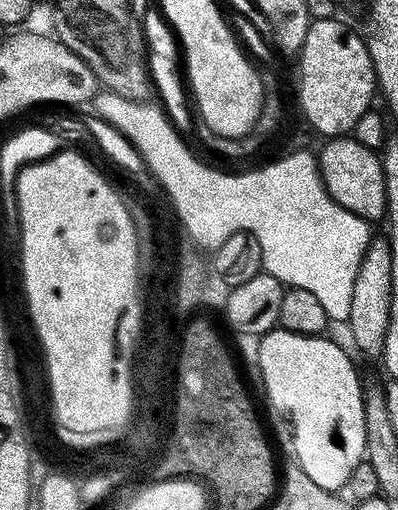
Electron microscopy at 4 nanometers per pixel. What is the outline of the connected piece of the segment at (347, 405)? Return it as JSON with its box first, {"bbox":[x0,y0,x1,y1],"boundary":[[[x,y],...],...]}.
{"bbox":[257,326,366,493],"boundary":[[[282,326],[265,332],[261,336],[260,356],[257,371],[263,375],[263,388],[267,391],[267,404],[275,412],[283,415],[287,428],[291,431],[293,458],[300,464],[305,474],[317,482],[317,486],[338,493],[351,483],[353,470],[364,463],[366,446],[366,422],[364,385],[359,385],[359,376],[347,357],[347,352],[339,344],[326,340],[326,335],[307,335],[291,332]]]}

